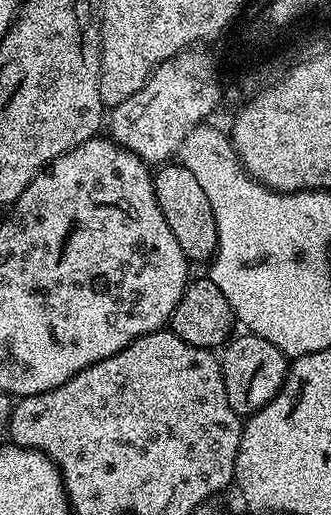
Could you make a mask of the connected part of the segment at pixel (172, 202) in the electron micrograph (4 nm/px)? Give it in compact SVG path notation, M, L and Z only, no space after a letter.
M167 162L153 173L156 202L164 214L164 222L168 222L176 242L180 242L180 250L184 250L187 261L209 261L218 248L216 238L216 220L212 218L212 206L204 195L200 182L196 182L192 170L177 162Z

